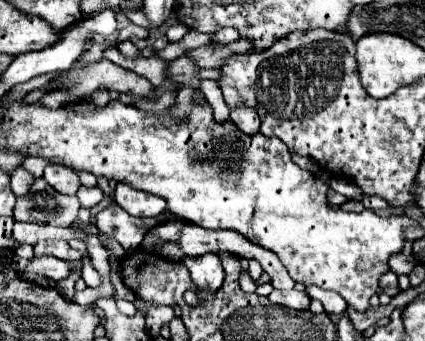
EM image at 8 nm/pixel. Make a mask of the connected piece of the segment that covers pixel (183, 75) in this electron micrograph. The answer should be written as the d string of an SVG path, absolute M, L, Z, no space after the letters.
M185 56L175 58L173 62L167 62L167 80L175 82L175 84L187 84L191 88L197 90L197 104L203 102L203 92L199 92L199 80L197 80L197 72L199 68L195 68L195 64L191 64L191 60L185 60Z

